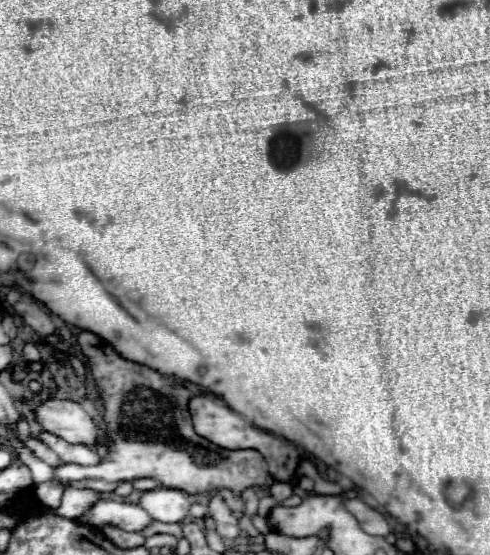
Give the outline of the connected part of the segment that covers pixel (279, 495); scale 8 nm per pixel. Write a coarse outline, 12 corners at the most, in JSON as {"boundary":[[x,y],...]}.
{"boundary":[[274,483],[270,495],[276,501],[284,501],[292,495],[292,485]]}

